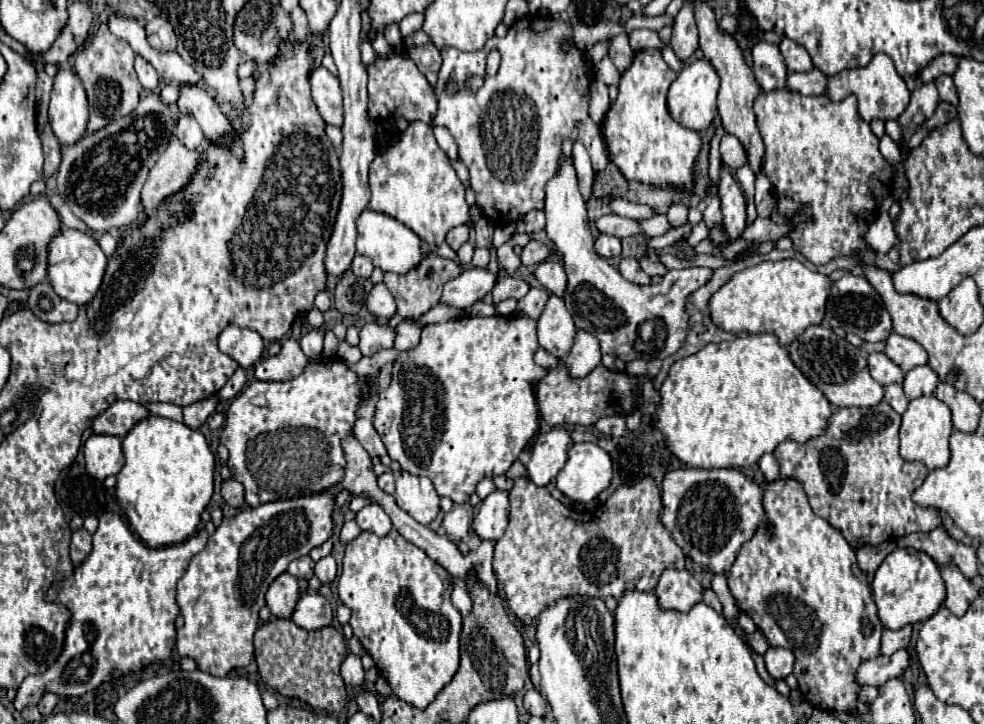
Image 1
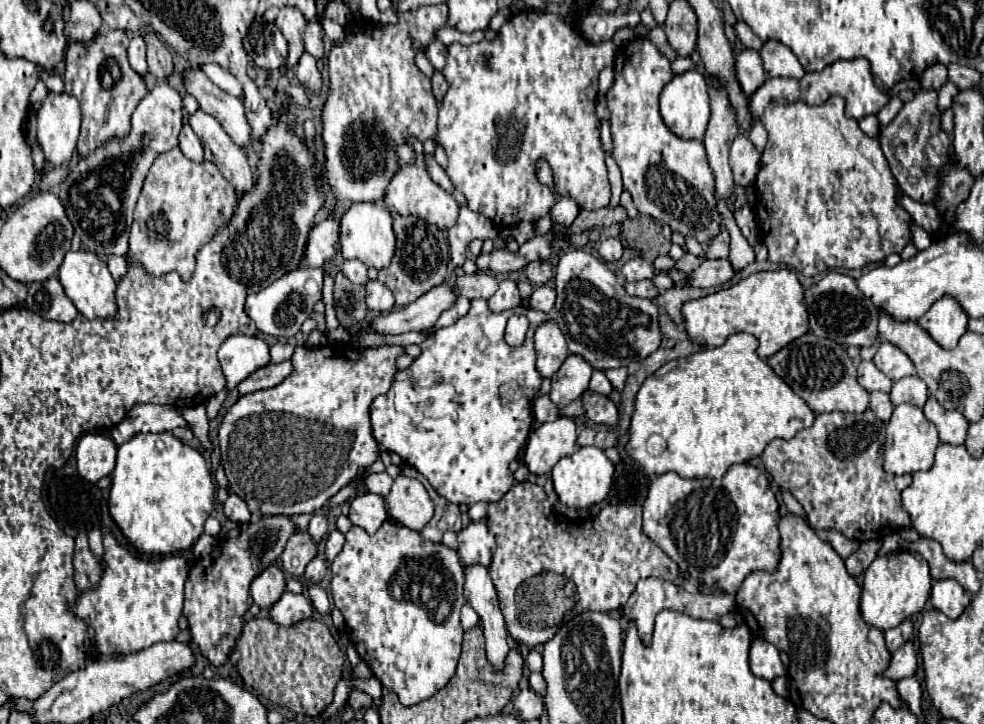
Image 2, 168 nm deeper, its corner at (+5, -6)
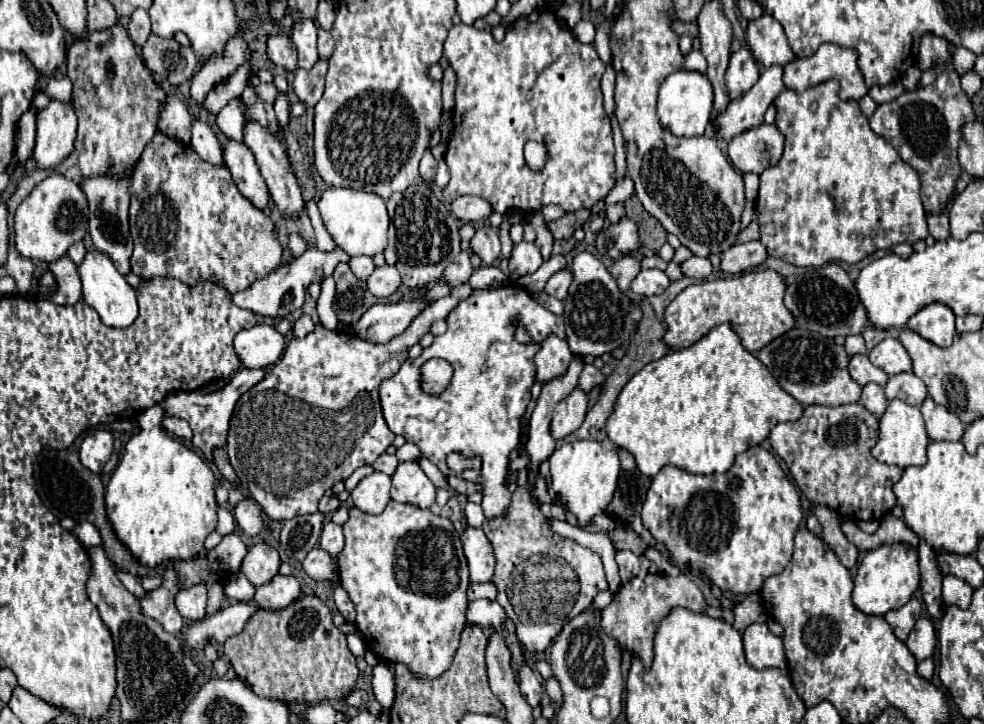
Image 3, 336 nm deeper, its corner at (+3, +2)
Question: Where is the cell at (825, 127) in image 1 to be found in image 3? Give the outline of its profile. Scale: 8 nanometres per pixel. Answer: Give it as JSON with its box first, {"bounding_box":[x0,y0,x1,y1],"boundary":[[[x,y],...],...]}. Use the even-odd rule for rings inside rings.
{"bounding_box":[757,80,929,266],"boundary":[[[829,80],[799,94],[783,90],[775,98],[775,126],[785,136],[781,160],[761,172],[757,198],[757,220],[761,226],[761,244],[775,258],[795,266],[823,266],[827,262],[855,264],[875,250],[889,250],[895,244],[913,244],[929,236],[925,208],[919,194],[919,176],[903,164],[897,150],[871,132],[869,120],[861,114],[857,102],[839,100],[839,82]]]}

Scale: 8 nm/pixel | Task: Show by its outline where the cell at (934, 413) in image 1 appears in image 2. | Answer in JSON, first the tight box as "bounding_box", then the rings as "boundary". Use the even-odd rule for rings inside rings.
{"bounding_box":[883,404,939,474],"boundary":[[[913,404],[895,406],[893,416],[885,424],[885,444],[883,444],[883,468],[891,474],[913,474],[917,470],[929,470],[933,466],[933,456],[939,438],[935,426],[925,418],[923,410]]]}

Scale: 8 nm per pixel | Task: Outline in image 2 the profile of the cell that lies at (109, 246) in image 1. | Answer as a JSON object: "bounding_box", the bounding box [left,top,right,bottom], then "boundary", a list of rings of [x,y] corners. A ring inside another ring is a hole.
{"bounding_box":[107,256,127,282],"boundary":[[[109,256],[107,266],[109,266],[109,272],[111,272],[115,282],[119,282],[125,276],[125,272],[127,272],[127,262],[125,262],[123,256]]]}

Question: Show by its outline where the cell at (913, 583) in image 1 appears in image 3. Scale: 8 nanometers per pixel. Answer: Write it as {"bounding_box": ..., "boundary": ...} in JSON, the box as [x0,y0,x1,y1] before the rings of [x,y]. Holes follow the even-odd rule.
{"bounding_box":[853,544,919,616],"boundary":[[[883,544],[875,550],[869,550],[859,564],[855,576],[853,604],[871,616],[885,616],[891,610],[905,606],[915,590],[919,588],[919,554],[913,546],[907,544]]]}

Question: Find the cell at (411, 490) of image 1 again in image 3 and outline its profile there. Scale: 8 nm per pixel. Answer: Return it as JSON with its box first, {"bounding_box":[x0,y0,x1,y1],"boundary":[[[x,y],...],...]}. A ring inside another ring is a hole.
{"bounding_box":[391,462,435,508],"boundary":[[[401,462],[393,476],[391,498],[415,508],[429,508],[435,502],[435,484],[417,462]]]}

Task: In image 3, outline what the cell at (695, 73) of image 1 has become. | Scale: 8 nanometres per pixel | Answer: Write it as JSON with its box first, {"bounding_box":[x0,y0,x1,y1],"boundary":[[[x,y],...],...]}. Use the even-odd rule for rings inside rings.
{"bounding_box":[657,70,713,136],"boundary":[[[677,70],[665,78],[659,88],[659,102],[657,114],[661,124],[675,136],[701,136],[711,120],[713,109],[713,88],[705,74],[691,72],[691,70]]]}

